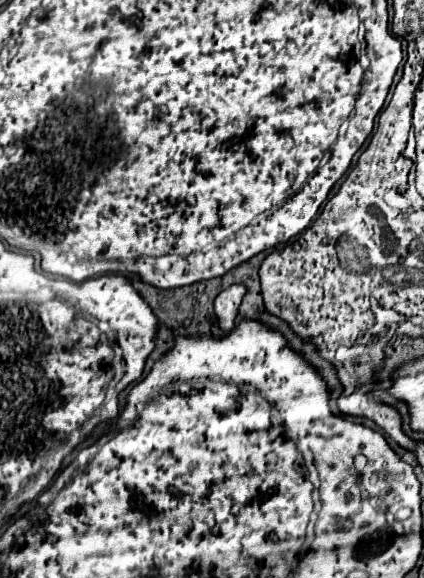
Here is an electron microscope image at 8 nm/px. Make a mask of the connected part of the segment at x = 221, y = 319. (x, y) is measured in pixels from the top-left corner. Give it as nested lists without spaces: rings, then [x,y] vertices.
[[[234,284],[234,286],[222,290],[216,296],[216,300],[214,300],[214,312],[216,312],[216,318],[218,318],[218,326],[224,332],[230,332],[234,328],[238,306],[240,306],[244,294],[246,294],[246,288],[242,284]]]

